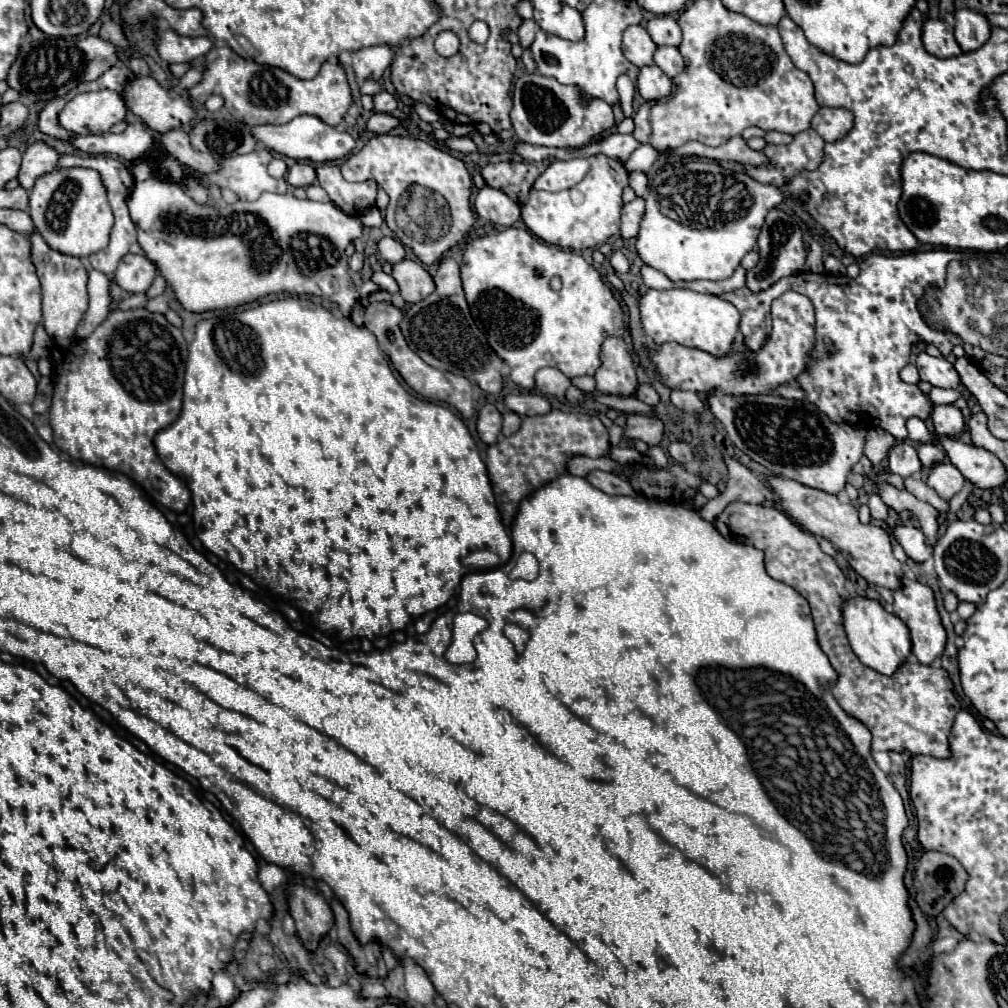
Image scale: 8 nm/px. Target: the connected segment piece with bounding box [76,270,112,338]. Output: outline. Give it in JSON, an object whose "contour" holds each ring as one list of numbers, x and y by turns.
{"contour":[[92,270,90,272,90,280,88,280,88,294,90,294,90,306,76,330,76,336,80,338,88,338,88,334,92,334,92,330,96,330,96,326,100,326,100,322,104,322,104,318,110,312,110,290,108,290,108,276,102,272]]}

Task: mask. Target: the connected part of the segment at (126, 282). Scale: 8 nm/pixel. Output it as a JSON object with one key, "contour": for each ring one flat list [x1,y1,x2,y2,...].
{"contour":[[126,254,114,272,114,282,122,290,136,294,136,292,146,292,154,276,156,276,156,266,150,260,146,260,144,256]]}

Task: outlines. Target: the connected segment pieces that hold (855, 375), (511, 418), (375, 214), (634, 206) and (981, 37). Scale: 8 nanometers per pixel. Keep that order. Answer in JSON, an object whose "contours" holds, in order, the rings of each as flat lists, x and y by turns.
{"contours":[[[946,249,942,250,930,250,930,252,912,252,912,254,902,254,902,256,880,256,880,254,868,254,870,258,866,258,864,262,860,262,860,276,858,278,849,278,846,275,838,275,832,276,832,274,814,274,814,272,800,272,800,274,794,274,794,276,788,276,788,278,782,278,782,280,778,280,774,286,770,286,768,290,762,290,762,292,758,292,758,294,754,294,754,292,750,292,748,288,740,288,740,290,734,290,734,292,726,292,726,294,720,294,720,298,724,298,724,300,728,300,730,304,734,304,738,310,740,310,740,332,744,334,744,344,746,344,746,348,748,350,760,350,760,346,764,346,764,342,768,340,768,336,772,330,772,316,771,316,771,304,772,300,776,300,782,292,786,292,786,290,796,290,796,292,802,292,802,294,806,294,810,300,812,300,812,304,814,304,814,308,816,308,816,344,814,344,814,349,812,352,808,354,808,366,806,366,806,370,804,370,804,374,800,374,800,378,796,378,796,382,790,382,790,384,798,384,804,392,806,392,806,400,808,402,812,402,812,404,816,404,828,418,832,418,832,422,838,422,838,424,842,424,842,422,846,422,846,424,850,424,850,426,860,426,860,428,882,428,882,430,888,430,890,434,894,434,896,436,896,440,904,440,906,436,908,436,908,432,906,432,906,420,908,418,912,418,912,416,916,416,916,418,920,418,920,420,926,420,928,416,930,416,930,412,932,412,932,408,934,408,934,404,932,404,932,400,926,396,926,394,922,394,920,392,920,388,918,386,912,386,912,384,906,384,906,382,902,382,902,378,900,378,900,370,910,362,910,346,917,342,919,336,935,336,935,345,940,349,941,354,944,357,947,357,952,348,956,345,963,345,964,342,960,337,947,333,945,334,942,331,936,331,930,328,925,322,924,318,922,318,922,314,920,314,920,308,918,308,918,302,920,302,920,298,924,296,924,292,930,288,930,286,936,286,936,288,940,288,940,286,944,286,944,280,946,280,946,266,948,266,948,262,952,262,952,260,966,260,968,258,972,258,974,252,972,250,958,250,950,251]],[[506,412,506,414,504,414,502,434,504,434,504,436,512,436,518,428,520,428,520,416,514,414,514,412]],[[376,206,370,208,370,210,366,210,366,212,360,216,360,220,362,220,362,224,368,226,368,228,378,228,378,226,384,222,382,212,380,212]],[[636,198,630,204,624,204,622,208,622,238,636,238,638,236,638,228,640,228,640,220,644,216,644,200]],[[962,8,956,10,954,18,956,18,956,26,954,26,956,42,964,52,980,48,990,38,990,24,984,14,970,8]]]}

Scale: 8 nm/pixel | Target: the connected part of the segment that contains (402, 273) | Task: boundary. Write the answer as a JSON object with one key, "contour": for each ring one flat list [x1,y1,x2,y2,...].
{"contour":[[408,258,392,266,392,278,400,286,400,296,410,304,424,300,434,290,432,276,422,268,422,264]]}

